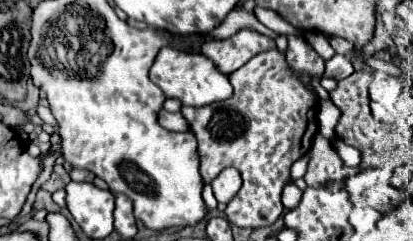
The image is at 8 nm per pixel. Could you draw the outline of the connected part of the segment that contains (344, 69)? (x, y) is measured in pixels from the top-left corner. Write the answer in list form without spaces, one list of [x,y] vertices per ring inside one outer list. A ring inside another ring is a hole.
[[[333,55],[329,61],[325,61],[325,77],[331,77],[335,81],[341,81],[353,73],[353,65],[349,57],[345,55]]]

